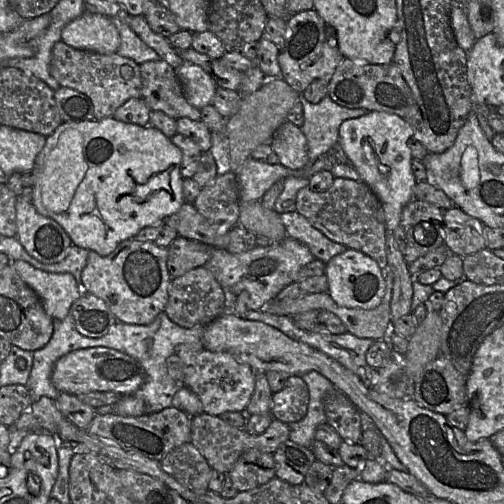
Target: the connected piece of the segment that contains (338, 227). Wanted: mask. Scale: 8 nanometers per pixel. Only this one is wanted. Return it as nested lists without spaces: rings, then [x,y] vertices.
[[[335,178],[333,184],[323,192],[313,192],[309,187],[297,193],[296,211],[303,215],[309,223],[321,231],[330,240],[363,252],[374,259],[382,269],[389,269],[386,255],[386,222],[382,204],[375,193],[362,181],[346,178]]]

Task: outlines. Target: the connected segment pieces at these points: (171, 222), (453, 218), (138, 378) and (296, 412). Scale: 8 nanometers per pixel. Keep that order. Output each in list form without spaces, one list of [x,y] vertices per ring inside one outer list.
[[[185,203],[176,213],[165,218],[163,223],[181,237],[222,249],[226,249],[229,242],[228,231],[234,226],[209,221],[189,203]]]
[[[456,205],[444,210],[444,243],[462,258],[487,248],[484,225]]]
[[[91,347],[72,351],[54,365],[51,381],[61,393],[78,395],[85,392],[115,392],[120,396],[133,395],[145,382],[146,373],[131,356],[107,347]]]
[[[288,376],[282,390],[272,394],[271,416],[284,423],[303,419],[308,410],[309,391],[300,376]]]

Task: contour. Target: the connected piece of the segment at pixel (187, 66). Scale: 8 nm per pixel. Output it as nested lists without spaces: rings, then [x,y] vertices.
[[[185,62],[175,69],[183,94],[193,107],[202,109],[211,105],[217,84],[201,67]]]

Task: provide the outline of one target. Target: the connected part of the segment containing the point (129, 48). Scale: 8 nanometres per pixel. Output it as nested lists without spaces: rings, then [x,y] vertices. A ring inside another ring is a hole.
[[[109,17],[120,36],[120,45],[117,52],[120,56],[130,58],[137,64],[159,60],[159,55],[148,47],[133,31],[121,20]]]

